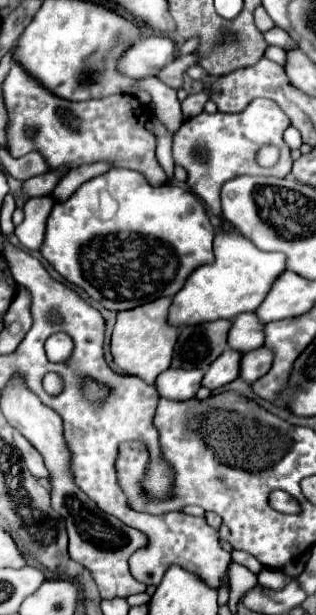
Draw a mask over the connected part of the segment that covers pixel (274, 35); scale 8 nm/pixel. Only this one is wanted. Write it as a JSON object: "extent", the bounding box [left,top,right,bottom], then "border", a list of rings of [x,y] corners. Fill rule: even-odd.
{"extent":[263,27,295,49],"border":[[[273,27],[271,31],[267,31],[267,33],[263,35],[263,39],[265,39],[267,45],[277,45],[277,47],[283,47],[283,49],[295,47],[293,41],[291,41],[291,37],[289,37],[283,29],[277,29],[277,27]]]}

